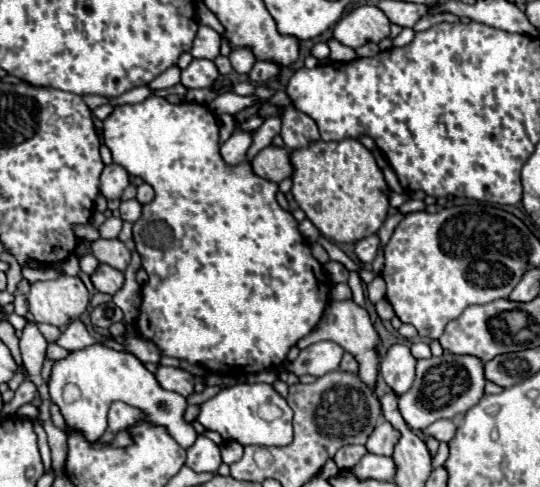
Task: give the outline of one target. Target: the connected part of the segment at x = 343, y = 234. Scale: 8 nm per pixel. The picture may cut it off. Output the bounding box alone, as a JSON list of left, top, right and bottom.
[290,138,388,242]

